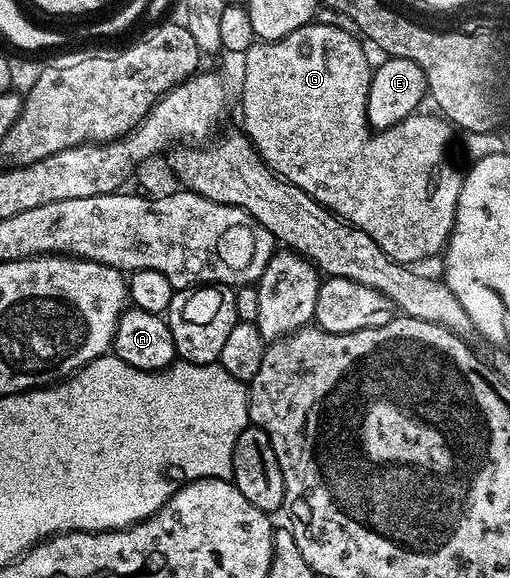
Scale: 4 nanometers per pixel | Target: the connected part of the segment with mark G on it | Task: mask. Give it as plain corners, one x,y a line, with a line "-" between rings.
318,21
303,25
295,29
295,33
287,33
287,37
274,39
272,41
254,41
245,52
245,68
241,71
241,123
244,134
248,135
253,143
253,148
261,155
261,160
267,166
286,179
291,185
301,187
315,202
333,212
339,218
344,219
352,227
358,227
383,253
387,253
395,261
406,265
421,265
424,259
429,259
432,255
440,256
444,252
446,245
455,225
457,213
457,202
461,192
461,181
463,178
462,168
457,168
457,163
453,160
453,134
454,128
448,119
440,114
421,115
414,113
408,115
399,125
391,125
387,129
374,133
367,121
367,93
369,92
369,82
373,76
373,67
369,59
365,56
365,51
361,48
362,40
356,34
345,31
335,24
325,24

